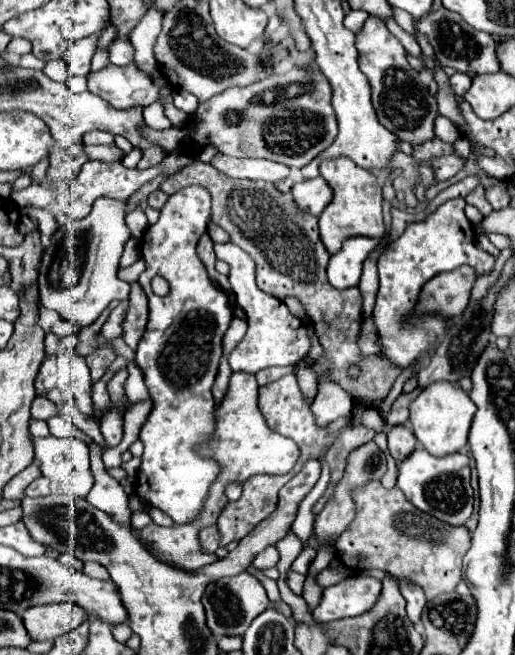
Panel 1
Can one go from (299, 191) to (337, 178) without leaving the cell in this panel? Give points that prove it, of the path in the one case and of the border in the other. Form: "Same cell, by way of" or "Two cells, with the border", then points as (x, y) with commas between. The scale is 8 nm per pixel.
Two cells, with the border (319, 175), (326, 179), (333, 193), (332, 200), (322, 210), (319, 217)

